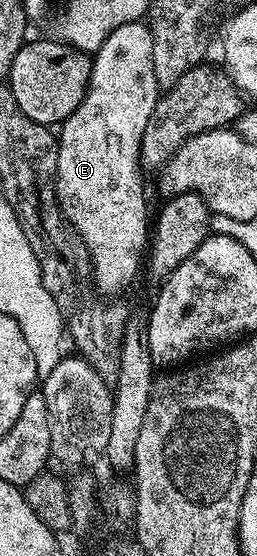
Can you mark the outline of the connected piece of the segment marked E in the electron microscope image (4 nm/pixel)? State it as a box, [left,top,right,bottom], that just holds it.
[56,20,160,295]

